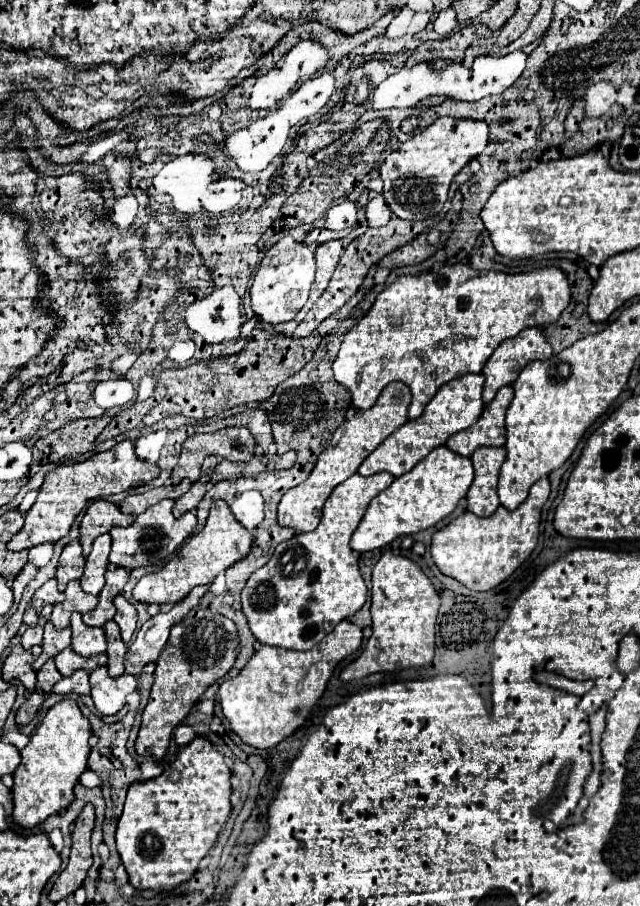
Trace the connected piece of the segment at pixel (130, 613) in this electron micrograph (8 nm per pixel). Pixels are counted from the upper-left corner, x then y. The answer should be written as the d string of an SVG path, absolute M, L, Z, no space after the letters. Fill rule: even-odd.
M122 595L114 597L114 605L116 605L116 615L114 621L118 623L120 631L122 631L122 641L128 643L132 639L132 633L136 629L136 609L132 603L128 603Z

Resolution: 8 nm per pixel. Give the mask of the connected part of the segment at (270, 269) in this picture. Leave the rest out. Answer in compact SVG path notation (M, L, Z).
M286 235L276 245L272 245L264 255L254 275L254 283L250 287L250 299L252 299L250 305L256 317L272 325L280 321L290 321L308 299L308 291L314 281L314 269L316 269L314 253L304 243L298 243L290 235Z

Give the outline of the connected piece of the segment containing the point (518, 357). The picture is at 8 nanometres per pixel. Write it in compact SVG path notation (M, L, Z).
M528 327L520 331L516 337L502 341L482 369L486 377L484 393L482 393L484 403L490 403L500 387L512 385L518 373L530 361L548 359L550 355L552 355L552 347L546 341L542 329L538 327Z

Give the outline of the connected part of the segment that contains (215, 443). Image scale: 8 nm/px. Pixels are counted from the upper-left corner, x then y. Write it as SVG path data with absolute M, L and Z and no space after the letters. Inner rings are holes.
M226 427L212 435L188 437L182 445L182 455L172 471L172 481L178 485L182 479L198 481L204 457L218 455L230 461L250 461L254 457L256 441L246 427Z

